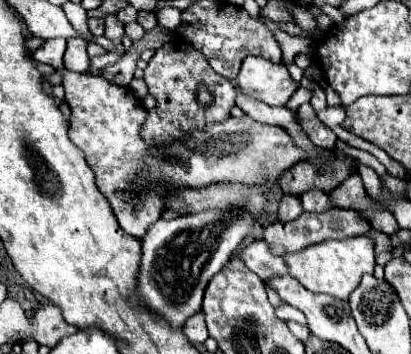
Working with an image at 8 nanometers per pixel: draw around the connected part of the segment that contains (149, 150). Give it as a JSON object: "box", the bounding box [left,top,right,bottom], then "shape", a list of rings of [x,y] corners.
{"box":[62,71,302,239],"shape":[[[62,71],[64,75],[64,89],[66,89],[66,103],[70,105],[70,139],[84,151],[86,163],[96,175],[96,185],[100,193],[108,199],[118,225],[132,237],[142,239],[146,229],[156,223],[162,217],[162,211],[166,209],[166,201],[170,193],[180,189],[200,189],[208,187],[212,183],[254,183],[258,179],[258,171],[262,167],[274,167],[274,171],[286,171],[294,163],[302,161],[302,151],[294,147],[290,135],[274,125],[262,125],[248,115],[234,119],[228,117],[220,123],[210,123],[204,129],[190,131],[186,139],[164,143],[164,145],[150,145],[142,139],[142,125],[146,121],[148,111],[140,103],[134,91],[130,87],[120,87],[110,83],[104,77],[92,77],[86,73],[74,73],[74,71]]]}

